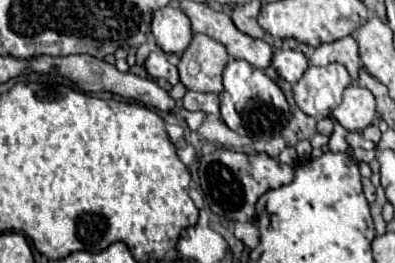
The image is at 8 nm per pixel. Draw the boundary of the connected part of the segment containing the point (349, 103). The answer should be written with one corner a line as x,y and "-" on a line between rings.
353,83
345,89
343,103
331,115
335,115
335,121
339,121
347,131
363,131
377,117
375,97
371,91

